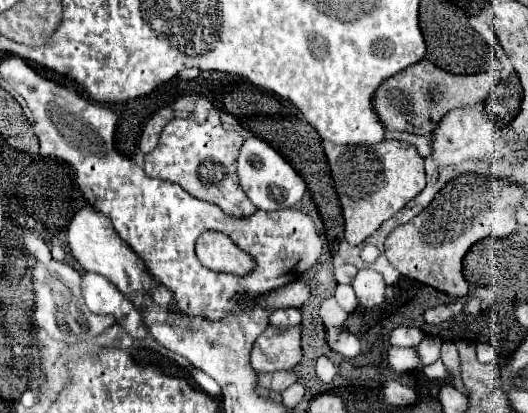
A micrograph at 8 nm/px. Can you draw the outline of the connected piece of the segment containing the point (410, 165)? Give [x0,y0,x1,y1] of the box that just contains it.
[324,141,426,245]

